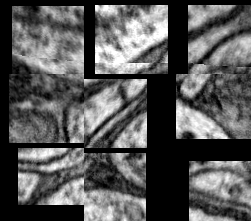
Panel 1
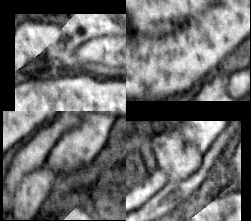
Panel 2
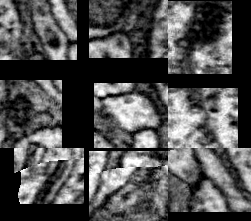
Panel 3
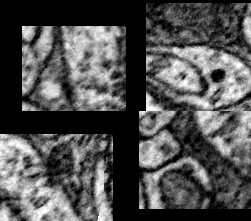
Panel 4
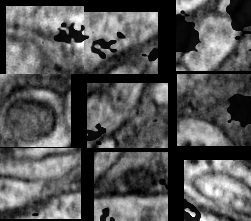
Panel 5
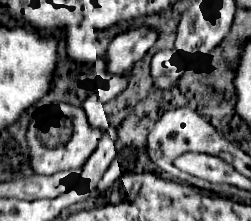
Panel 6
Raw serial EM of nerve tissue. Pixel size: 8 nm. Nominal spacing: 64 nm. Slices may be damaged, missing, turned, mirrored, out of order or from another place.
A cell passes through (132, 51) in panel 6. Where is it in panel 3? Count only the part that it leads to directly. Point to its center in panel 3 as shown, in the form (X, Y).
(132, 113)

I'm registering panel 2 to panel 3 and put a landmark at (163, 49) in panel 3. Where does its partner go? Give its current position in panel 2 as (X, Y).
(172, 75)

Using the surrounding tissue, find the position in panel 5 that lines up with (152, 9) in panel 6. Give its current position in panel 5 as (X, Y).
(142, 36)

